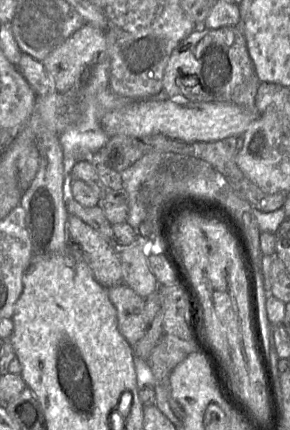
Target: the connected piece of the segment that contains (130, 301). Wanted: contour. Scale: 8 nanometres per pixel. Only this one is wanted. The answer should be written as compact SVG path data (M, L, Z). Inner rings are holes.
M125 283L109 287L108 295L117 310L118 329L133 347L147 328L146 299Z

